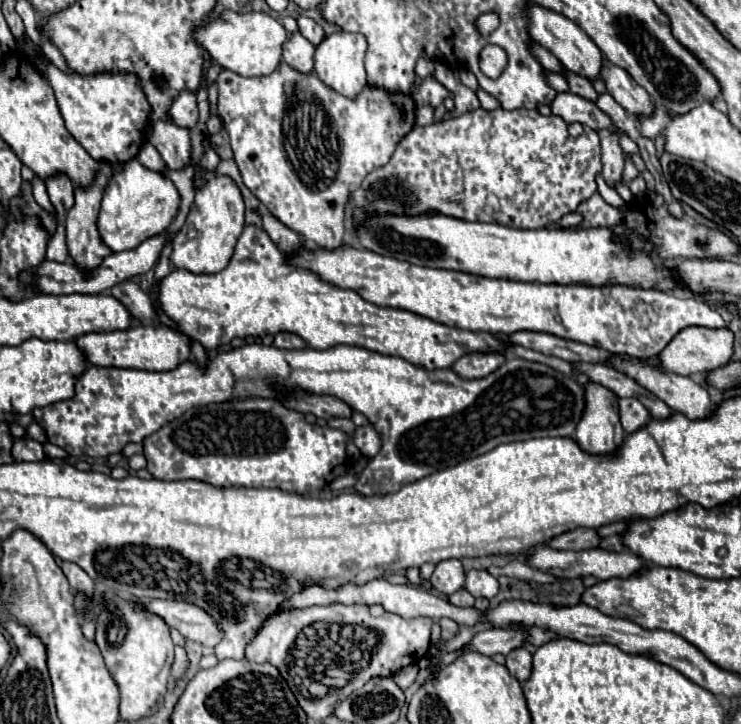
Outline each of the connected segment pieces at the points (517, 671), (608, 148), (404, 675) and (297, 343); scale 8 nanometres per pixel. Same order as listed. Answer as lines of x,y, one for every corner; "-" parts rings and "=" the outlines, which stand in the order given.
517,647
513,649
509,655
507,655
507,669
509,673
519,681
519,683
525,683
531,675
531,653
525,649
525,647
=
601,131
601,163
603,163
603,177
607,185
613,185
615,181
621,181
623,173
623,159
625,153
619,145
619,133
=
407,665
405,669
397,671
397,673
393,675
393,679
395,679
395,681
397,681
397,685
405,691
409,685
413,685
413,683
415,683
417,673
419,673
419,667
417,667
417,665
=
277,333
273,345
277,349
305,349
307,347
307,343
301,337
297,337
295,333

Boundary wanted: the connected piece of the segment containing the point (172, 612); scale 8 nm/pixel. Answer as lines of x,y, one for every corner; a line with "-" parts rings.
163,601
149,603
149,611
161,615
171,629
177,629
183,637
197,641
205,647
215,647
223,639
223,631
217,621
201,607
187,601

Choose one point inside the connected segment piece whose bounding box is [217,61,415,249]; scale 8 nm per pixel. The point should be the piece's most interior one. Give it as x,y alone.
301,149

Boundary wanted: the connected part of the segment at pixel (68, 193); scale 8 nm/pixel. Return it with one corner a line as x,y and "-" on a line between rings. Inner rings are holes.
57,173
53,177
43,179
49,199
59,215
67,213
73,207
73,181
65,173

